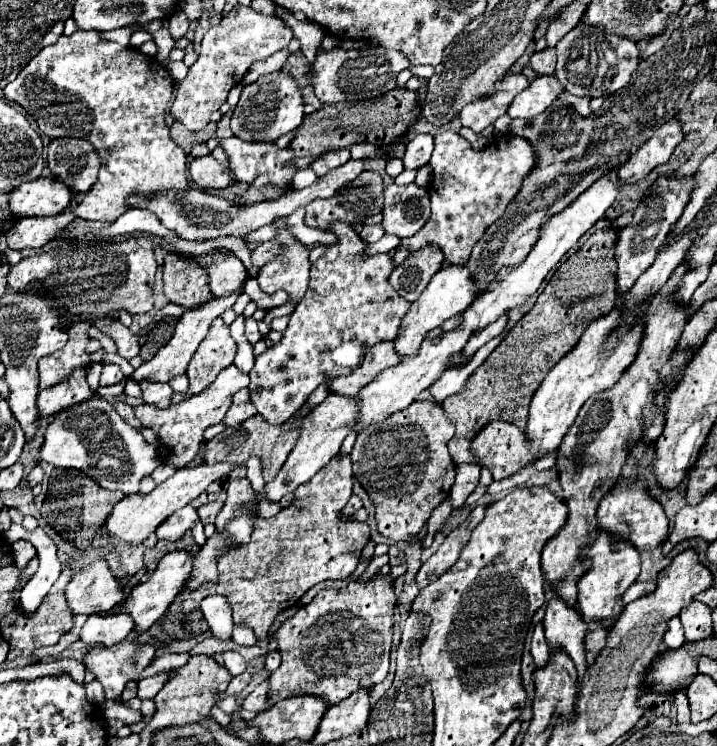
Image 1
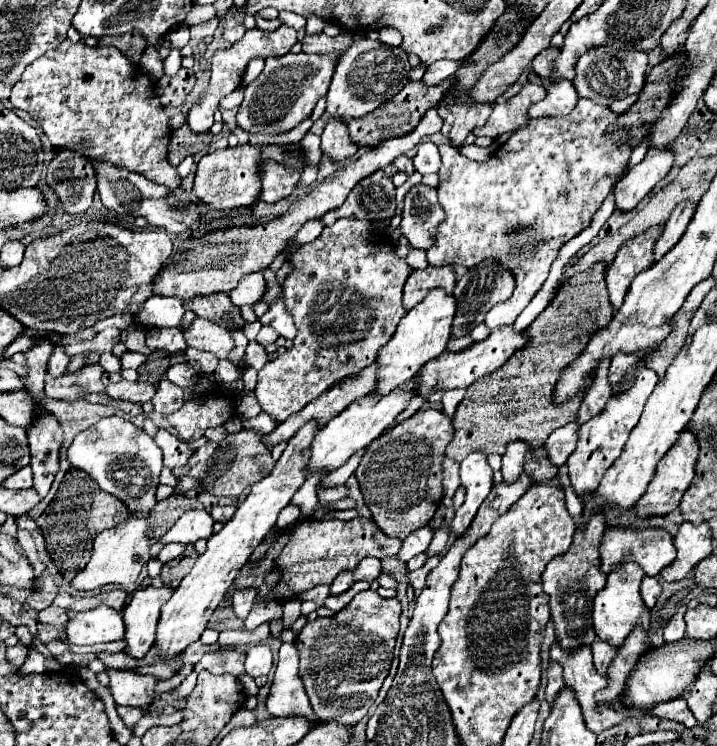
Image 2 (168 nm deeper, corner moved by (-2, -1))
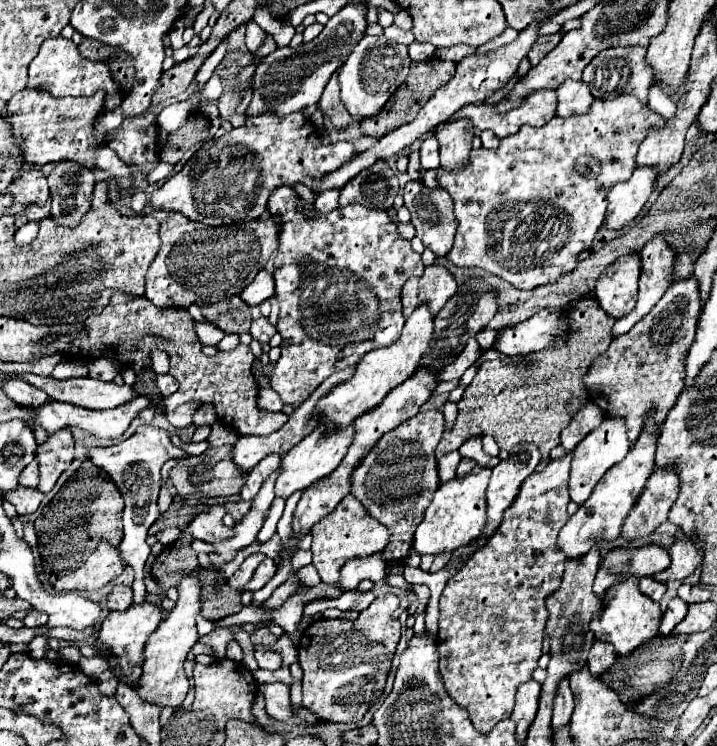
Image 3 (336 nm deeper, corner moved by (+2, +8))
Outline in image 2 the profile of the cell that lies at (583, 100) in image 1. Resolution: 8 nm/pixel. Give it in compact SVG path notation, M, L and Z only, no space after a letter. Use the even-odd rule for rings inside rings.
M579 99L577 107L561 119L529 119L527 125L519 127L505 145L495 149L487 161L471 161L457 147L449 147L449 143L439 145L441 169L437 195L441 209L445 211L445 219L437 227L433 247L427 249L427 259L431 265L457 263L475 267L481 259L495 257L501 261L501 265L505 265L505 269L513 269L517 275L517 287L511 297L511 309L505 311L505 307L493 307L487 313L489 329L513 325L517 315L541 289L559 249L591 223L611 185L623 173L631 155L631 147L627 145L627 129L621 129L613 139L603 139L603 131L615 123L615 119L617 115L611 109L595 105L589 99Z

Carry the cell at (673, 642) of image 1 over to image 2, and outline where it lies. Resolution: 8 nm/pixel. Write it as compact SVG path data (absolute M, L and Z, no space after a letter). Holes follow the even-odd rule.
M681 605L673 615L671 619L665 623L663 627L663 635L665 635L665 641L671 643L671 641L679 641L685 637L685 621L683 621L683 615L685 615L685 605Z

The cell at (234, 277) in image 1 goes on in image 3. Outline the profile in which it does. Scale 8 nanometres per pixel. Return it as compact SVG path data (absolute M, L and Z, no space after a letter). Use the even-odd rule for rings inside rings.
M259 270L259 274L255 276L255 280L241 292L241 298L249 306L257 306L257 304L269 300L273 294L275 294L273 276L267 270Z

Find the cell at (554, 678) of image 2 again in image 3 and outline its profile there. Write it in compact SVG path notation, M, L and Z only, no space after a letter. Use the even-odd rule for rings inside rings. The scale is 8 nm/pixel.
M561 682L559 692L555 696L555 706L553 706L553 730L565 726L571 720L575 702L573 702L573 694L569 690L569 682Z

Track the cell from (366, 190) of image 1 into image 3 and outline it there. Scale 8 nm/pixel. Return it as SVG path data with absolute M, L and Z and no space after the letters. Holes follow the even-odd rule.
M377 160L371 168L361 170L355 178L351 178L343 186L339 206L343 208L355 202L375 210L389 210L397 194L399 194L399 180L395 172L385 160Z

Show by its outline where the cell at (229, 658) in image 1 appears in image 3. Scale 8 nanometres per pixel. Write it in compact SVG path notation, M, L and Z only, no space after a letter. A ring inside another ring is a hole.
M257 650L255 660L263 670L279 670L281 668L281 654L275 650Z

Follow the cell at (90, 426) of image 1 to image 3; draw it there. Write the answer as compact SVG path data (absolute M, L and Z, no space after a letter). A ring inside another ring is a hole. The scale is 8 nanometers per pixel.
M139 426L137 432L129 440L117 446L91 448L91 462L113 478L113 482L117 484L117 488L121 490L125 498L125 504L127 504L127 508L123 510L125 536L123 536L123 542L119 544L119 552L125 566L135 566L135 572L143 570L145 560L151 554L151 546L147 544L147 530L159 518L159 508L157 508L157 496L161 488L159 470L167 460L171 458L179 460L185 456L187 456L185 450L173 446L169 432L155 426Z

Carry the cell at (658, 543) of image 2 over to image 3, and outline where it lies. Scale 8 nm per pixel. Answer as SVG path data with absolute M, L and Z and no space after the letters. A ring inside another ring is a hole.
M651 544L645 548L611 550L597 572L593 590L599 598L603 598L609 586L615 586L617 582L631 578L631 576L635 578L653 576L665 570L667 566L669 566L669 554L657 544Z

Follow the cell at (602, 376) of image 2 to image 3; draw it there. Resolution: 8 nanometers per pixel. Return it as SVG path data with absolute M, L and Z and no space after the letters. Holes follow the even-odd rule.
M653 238L641 250L641 278L639 278L639 298L637 306L625 318L619 318L613 326L613 336L627 334L665 294L669 288L669 266L673 264L673 250L667 246L665 238Z

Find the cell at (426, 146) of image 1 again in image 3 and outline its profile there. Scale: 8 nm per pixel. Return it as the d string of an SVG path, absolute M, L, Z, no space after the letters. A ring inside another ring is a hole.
M429 136L421 146L421 166L423 168L439 166L439 142L435 136Z

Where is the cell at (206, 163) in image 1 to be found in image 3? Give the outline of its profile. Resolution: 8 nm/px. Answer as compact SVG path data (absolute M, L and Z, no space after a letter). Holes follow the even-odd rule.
M259 114L259 116L245 116L245 124L239 128L233 128L231 132L223 134L215 140L215 144L201 148L175 176L171 176L161 188L157 188L147 206L153 210L171 210L179 212L195 222L201 222L205 226L225 226L233 222L251 222L261 218L261 214L267 210L269 194L277 186L295 186L305 184L311 190L317 190L321 178L337 168L341 168L345 162L355 158L357 150L351 142L335 142L335 144L323 144L321 134L317 126L303 114L287 114L285 118L277 118L277 114Z

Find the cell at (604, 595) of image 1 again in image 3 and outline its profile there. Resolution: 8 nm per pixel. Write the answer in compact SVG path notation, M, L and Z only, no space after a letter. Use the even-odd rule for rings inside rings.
M627 578L627 580L623 580L621 584L613 586L607 592L603 610L601 610L601 614L597 618L593 618L591 630L593 630L597 640L613 644L615 646L615 654L625 658L633 650L637 650L639 646L643 646L643 644L651 642L653 638L657 638L661 616L663 616L661 606L657 602L653 602L651 598L647 598L645 594L639 592L637 578Z

